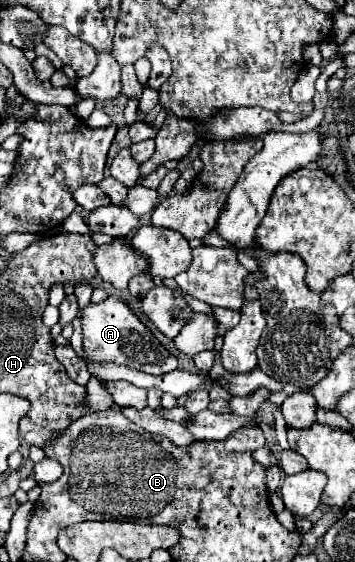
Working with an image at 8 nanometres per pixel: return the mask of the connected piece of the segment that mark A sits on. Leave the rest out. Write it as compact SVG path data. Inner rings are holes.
M107 296L103 302L89 302L81 310L83 322L83 352L91 362L123 364L145 374L167 374L177 368L177 360L161 346L161 342L149 332L149 328L129 310L117 296Z

